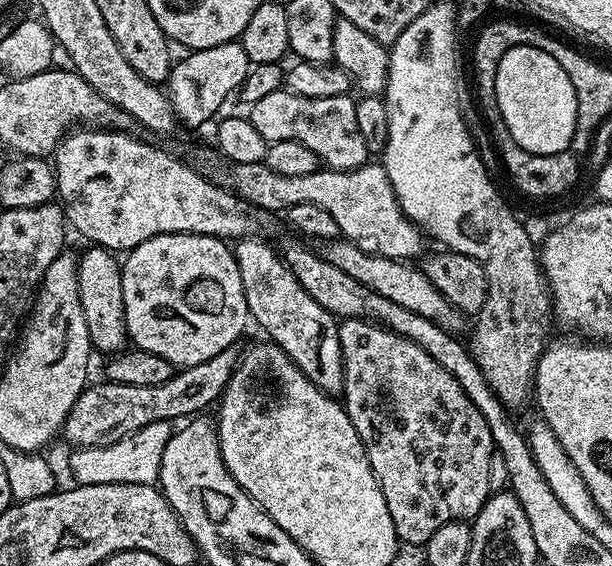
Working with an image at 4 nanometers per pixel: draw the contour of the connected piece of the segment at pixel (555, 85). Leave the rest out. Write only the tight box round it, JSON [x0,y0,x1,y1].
[496,46,577,154]

